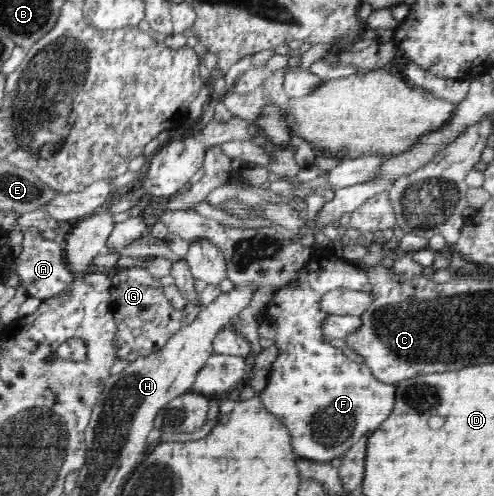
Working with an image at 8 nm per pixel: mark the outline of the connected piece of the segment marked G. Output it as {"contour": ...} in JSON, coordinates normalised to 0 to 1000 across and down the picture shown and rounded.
{"contour":[[[291,540],[239,542],[223,560],[227,567],[223,619],[229,629],[237,669],[229,681],[233,726],[261,726],[300,718],[324,706],[350,673],[370,657],[393,649],[409,623],[409,613],[379,609],[368,625],[358,625],[334,601],[322,567]]]}

